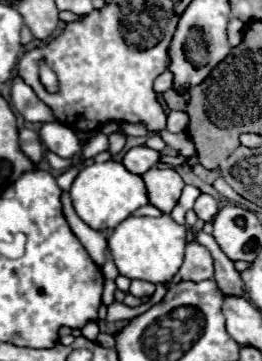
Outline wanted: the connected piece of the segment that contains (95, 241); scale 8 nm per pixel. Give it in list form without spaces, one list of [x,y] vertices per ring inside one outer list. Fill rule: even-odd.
[[[63,194],[63,196],[61,196],[61,202],[63,202],[65,218],[67,218],[73,234],[81,240],[81,244],[85,246],[85,250],[89,252],[89,256],[93,258],[93,262],[97,262],[97,266],[103,266],[103,264],[105,264],[105,248],[107,248],[105,236],[103,236],[101,232],[89,228],[89,226],[75,214],[69,194]]]

